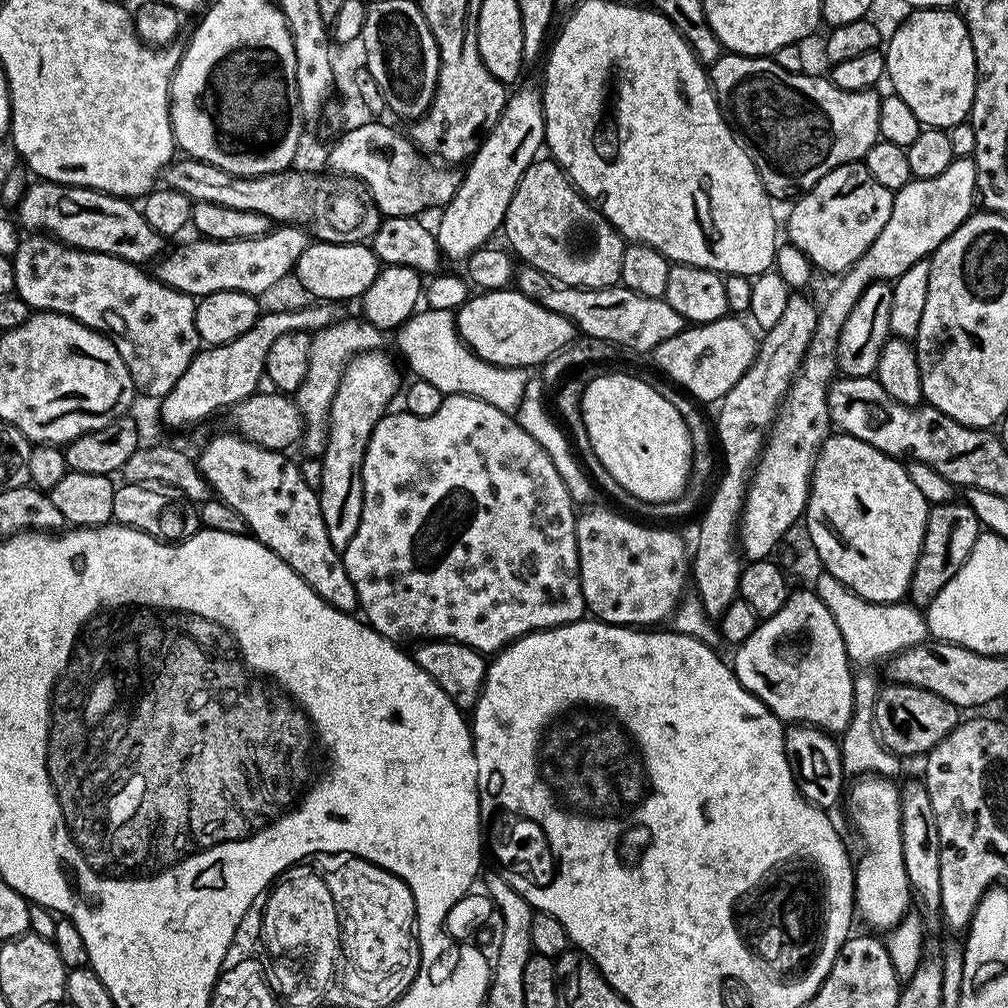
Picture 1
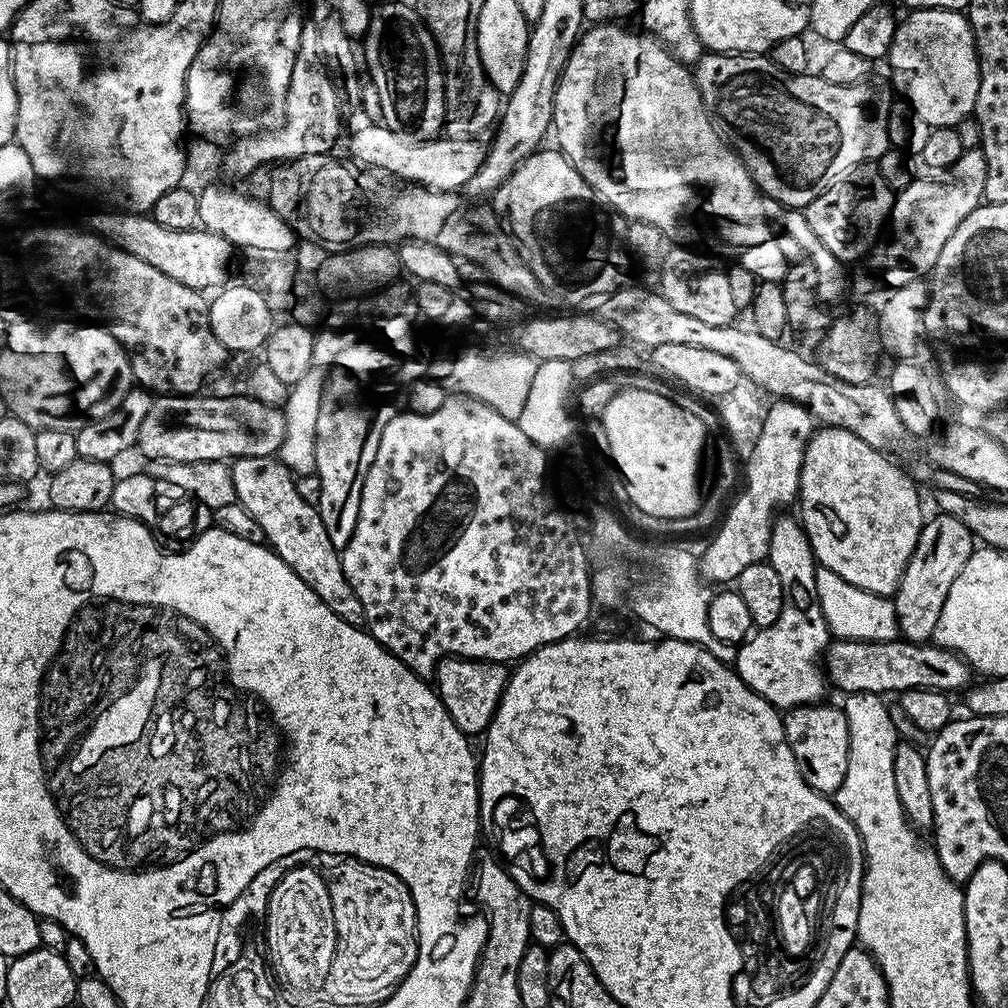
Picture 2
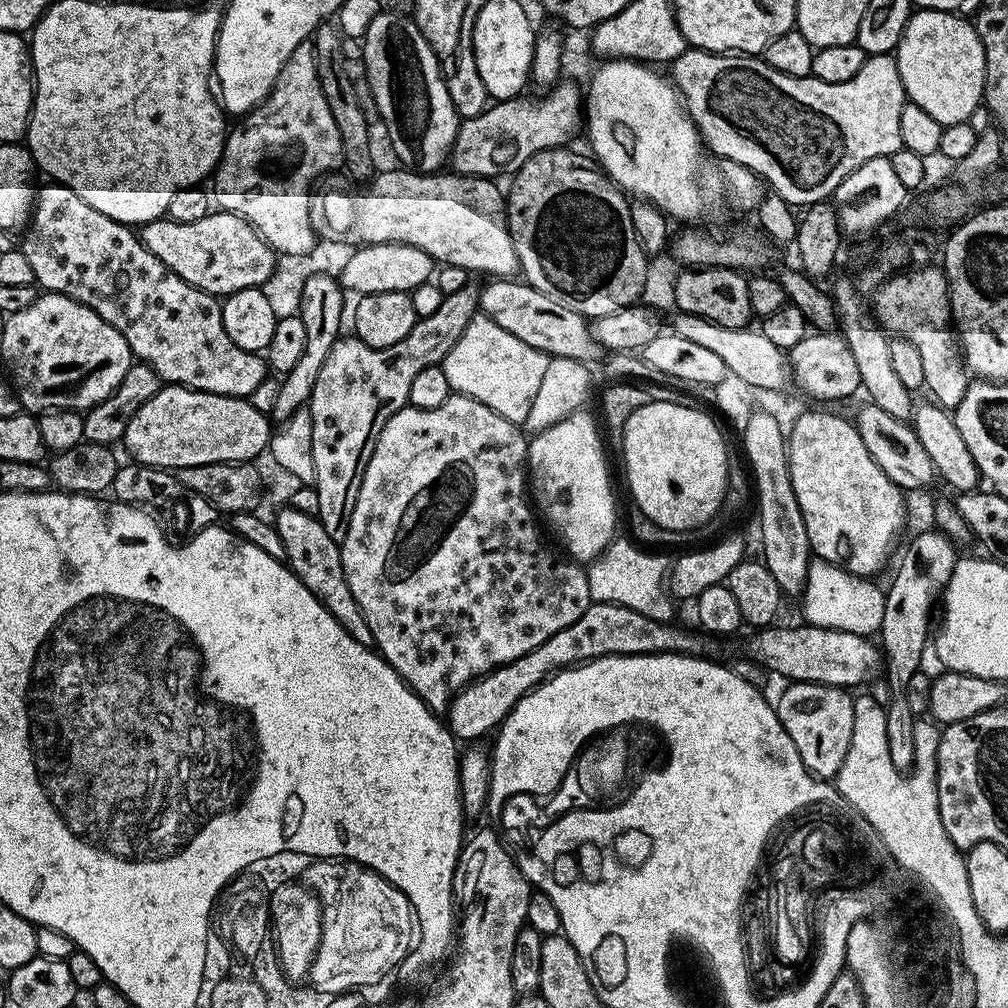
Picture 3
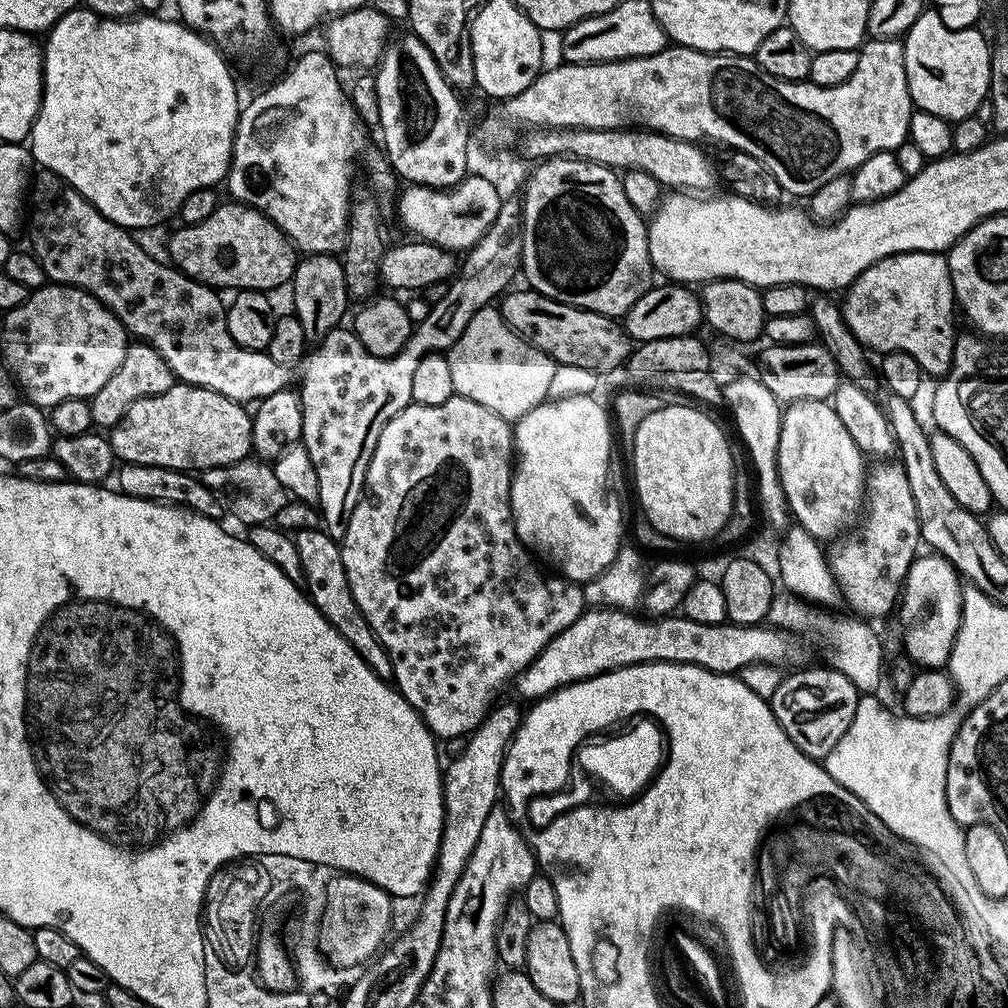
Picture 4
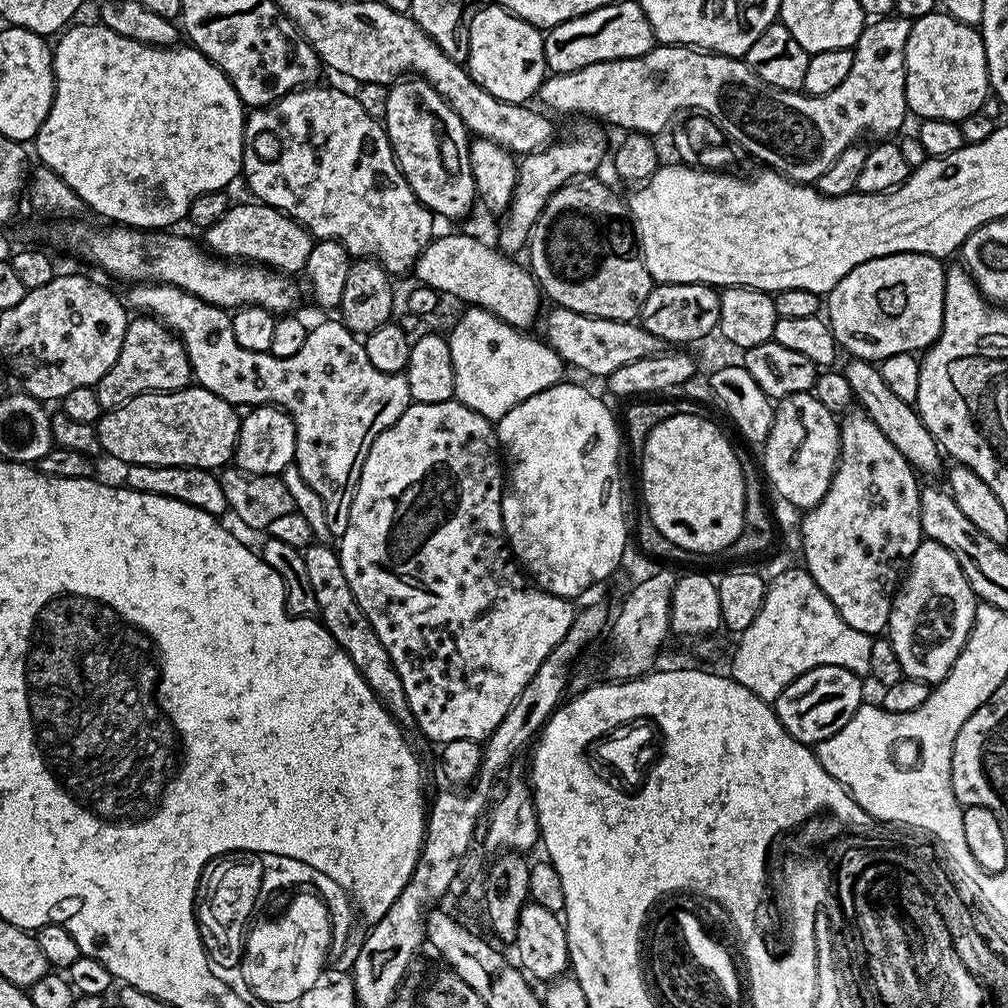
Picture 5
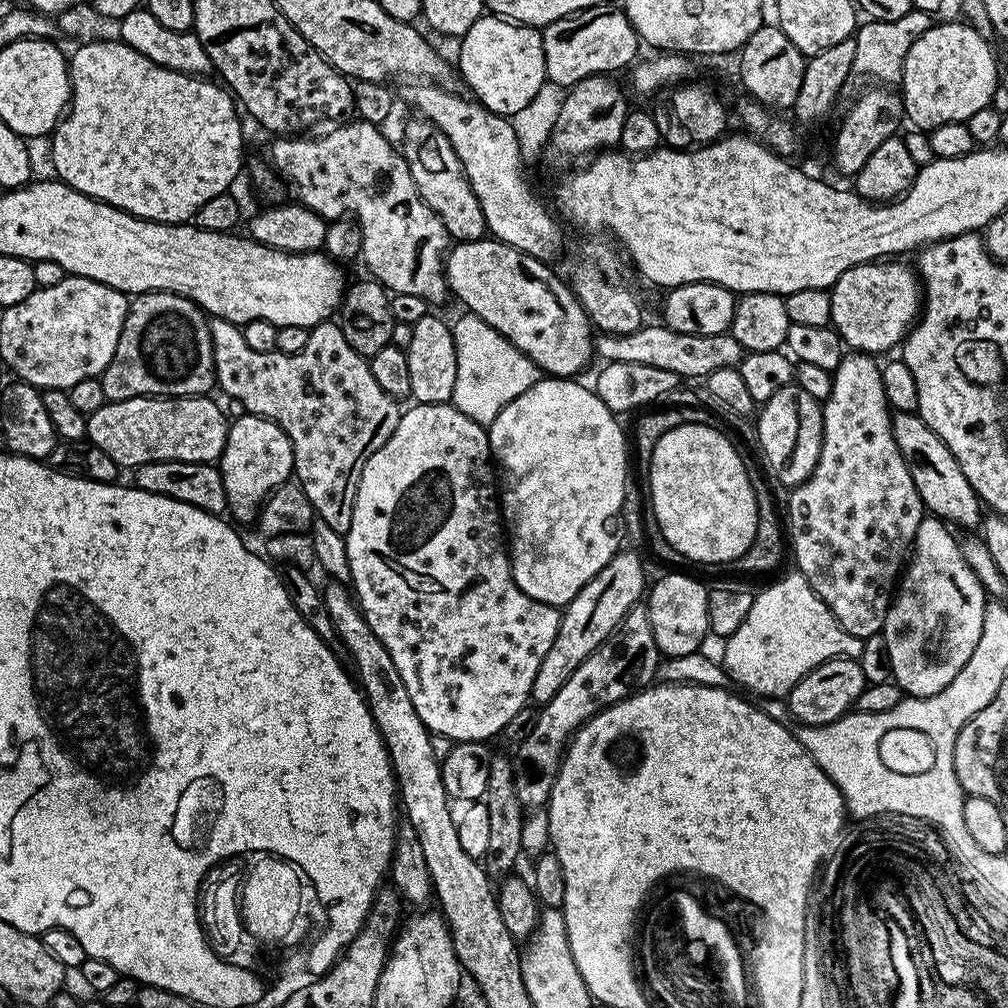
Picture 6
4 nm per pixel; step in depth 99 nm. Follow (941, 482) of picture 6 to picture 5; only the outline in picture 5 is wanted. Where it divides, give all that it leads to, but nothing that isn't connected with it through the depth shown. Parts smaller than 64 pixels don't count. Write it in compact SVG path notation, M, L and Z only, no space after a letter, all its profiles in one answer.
M852 358L847 362L849 364L843 365L842 368L846 382L850 382L853 397L858 404L860 400L859 407L874 422L874 426L878 426L878 430L882 430L882 434L886 434L886 438L890 438L890 442L894 442L895 448L907 458L917 473L938 471L942 449L930 434L930 430L926 430L920 413L916 411L915 407L902 402L902 398L897 398L890 391L890 386L886 386L886 382L882 382L879 367L873 361Z

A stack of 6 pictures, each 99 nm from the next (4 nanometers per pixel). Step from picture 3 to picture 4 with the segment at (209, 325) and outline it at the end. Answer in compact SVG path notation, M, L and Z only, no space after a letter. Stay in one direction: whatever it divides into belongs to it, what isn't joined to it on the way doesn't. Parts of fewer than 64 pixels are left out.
M47 170L37 171L30 184L30 210L31 206L32 245L30 245L30 251L32 255L35 256L36 261L42 266L45 277L53 284L66 284L69 288L81 288L83 292L88 292L95 300L102 302L118 317L121 326L124 327L124 331L129 337L139 338L143 343L149 344L154 350L158 350L158 354L162 354L162 358L170 366L170 370L176 376L177 381L193 384L199 388L209 388L218 394L222 394L226 398L239 400L241 402L249 402L248 400L252 400L251 402L259 402L265 400L270 394L274 394L278 390L289 387L289 365L274 362L274 358L270 358L267 351L243 348L231 337L230 330L227 329L226 304L225 301L220 301L221 293L219 291L209 288L206 284L201 284L199 280L191 280L191 278L184 275L179 268L173 266L171 263L165 262L163 259L161 259L162 261L155 260L155 258L132 237L135 235L133 235L129 229L119 228L114 222L110 222L106 219L86 197L82 194L78 194L61 176Z

